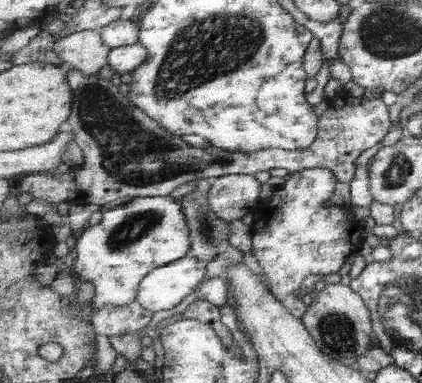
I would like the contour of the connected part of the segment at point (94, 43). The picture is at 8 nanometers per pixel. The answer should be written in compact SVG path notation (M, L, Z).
M77 31L71 35L67 35L55 42L55 53L63 59L65 65L70 69L77 68L84 72L85 75L95 75L109 65L109 54L112 47L105 43L102 37L102 31Z

